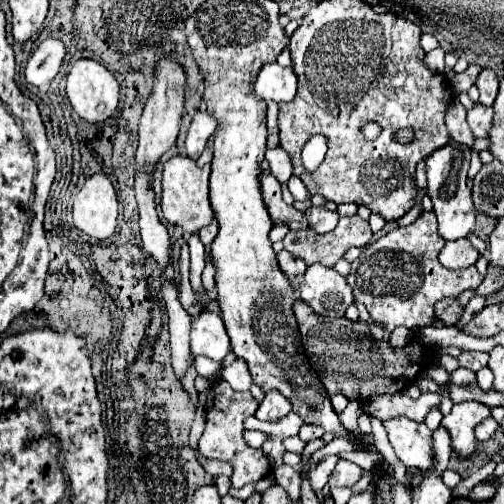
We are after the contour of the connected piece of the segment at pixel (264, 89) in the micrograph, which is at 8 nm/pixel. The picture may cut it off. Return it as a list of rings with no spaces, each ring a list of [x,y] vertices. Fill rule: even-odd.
[[[267,63],[259,69],[255,91],[265,101],[291,101],[297,93],[297,75],[291,67],[281,67],[279,63]]]

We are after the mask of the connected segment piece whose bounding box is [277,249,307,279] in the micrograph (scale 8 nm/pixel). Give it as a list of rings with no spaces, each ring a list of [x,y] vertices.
[[[281,251],[279,255],[279,267],[281,267],[281,271],[289,277],[289,279],[293,279],[293,277],[297,277],[297,275],[303,275],[305,273],[305,269],[307,269],[307,265],[303,263],[303,259],[299,259],[299,257],[293,257],[289,251]]]

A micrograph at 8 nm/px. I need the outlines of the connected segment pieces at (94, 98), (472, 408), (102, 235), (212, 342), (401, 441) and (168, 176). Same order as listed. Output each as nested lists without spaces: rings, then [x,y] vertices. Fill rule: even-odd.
[[[79,59],[67,73],[67,97],[81,119],[99,123],[117,109],[119,85],[111,71],[95,59]]]
[[[463,401],[463,403],[455,403],[451,413],[443,417],[441,425],[445,425],[447,431],[451,431],[453,451],[457,451],[459,457],[469,457],[477,451],[473,429],[489,415],[491,415],[491,409],[487,405],[477,401]]]
[[[105,173],[91,175],[73,203],[75,225],[93,239],[107,239],[117,223],[117,193]]]
[[[201,311],[193,319],[191,327],[191,351],[193,355],[205,355],[213,361],[223,361],[225,355],[231,351],[229,335],[225,331],[223,319],[215,313]]]
[[[395,417],[383,421],[389,441],[407,467],[427,469],[431,467],[431,431],[425,423],[415,423],[407,417]]]
[[[175,155],[171,157],[163,167],[163,197],[161,197],[161,209],[169,223],[175,223],[183,227],[183,231],[195,233],[213,219],[213,209],[209,201],[209,173],[211,165],[199,167],[193,159]]]

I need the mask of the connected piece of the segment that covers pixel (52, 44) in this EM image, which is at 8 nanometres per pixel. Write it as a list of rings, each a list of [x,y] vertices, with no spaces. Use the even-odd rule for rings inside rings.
[[[45,39],[31,55],[25,67],[25,79],[31,85],[43,85],[55,79],[65,57],[65,45],[57,39]]]

